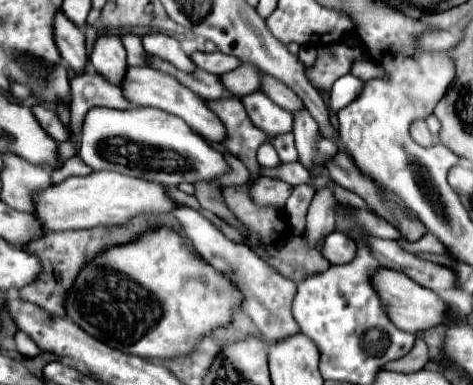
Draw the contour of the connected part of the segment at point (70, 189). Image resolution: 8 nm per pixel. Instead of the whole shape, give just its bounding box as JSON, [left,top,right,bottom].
[33,172,173,232]

